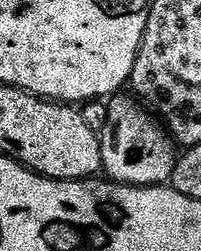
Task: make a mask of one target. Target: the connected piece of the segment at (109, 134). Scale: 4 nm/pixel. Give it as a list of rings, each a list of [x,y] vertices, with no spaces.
[[[113,96],[107,102],[108,118],[98,131],[103,176],[121,185],[146,186],[171,182],[178,153],[169,134],[162,128],[161,122],[135,96],[124,96]]]

